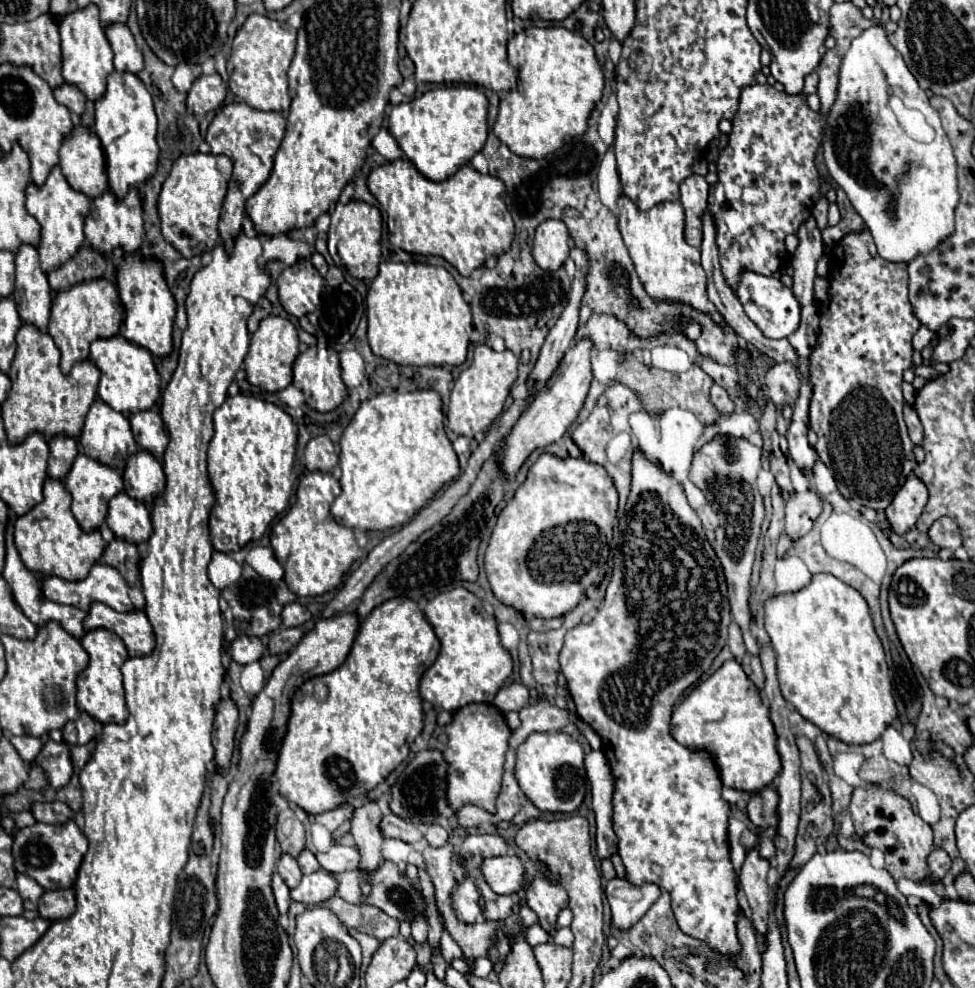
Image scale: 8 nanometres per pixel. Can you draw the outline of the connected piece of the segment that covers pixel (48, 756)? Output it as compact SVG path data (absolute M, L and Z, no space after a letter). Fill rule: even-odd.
M49 739L49 743L45 743L41 753L33 759L33 765L43 769L51 789L65 787L71 779L73 767L71 767L71 755L67 743L55 743L53 739Z

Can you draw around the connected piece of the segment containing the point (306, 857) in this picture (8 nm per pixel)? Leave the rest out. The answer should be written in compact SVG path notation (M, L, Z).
M307 849L297 857L297 863L299 863L299 867L301 867L301 873L303 873L303 875L311 875L311 873L315 873L315 871L319 871L319 869L321 869L319 861L315 859L315 855L313 855L311 851L307 851Z

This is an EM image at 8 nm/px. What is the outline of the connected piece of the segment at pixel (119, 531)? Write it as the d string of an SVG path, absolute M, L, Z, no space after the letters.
M119 493L109 503L107 525L117 539L127 539L127 543L145 543L151 537L153 525L145 503Z

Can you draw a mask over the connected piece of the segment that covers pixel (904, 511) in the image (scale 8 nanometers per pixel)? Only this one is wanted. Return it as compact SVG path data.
M909 475L899 495L895 495L895 499L885 511L891 529L897 535L905 535L909 529L913 529L925 503L927 503L927 487L915 475Z

